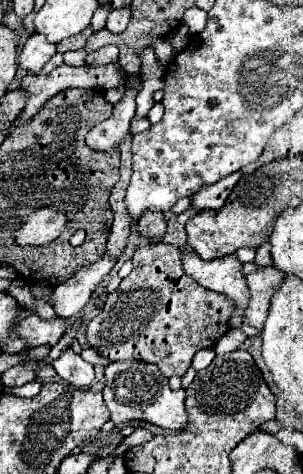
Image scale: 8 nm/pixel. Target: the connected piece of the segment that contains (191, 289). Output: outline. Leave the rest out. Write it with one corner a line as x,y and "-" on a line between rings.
144,245
134,251
132,263
132,273
122,279
100,313
88,323
88,343
108,361
148,361
158,365
166,377
182,377
194,353
214,347
226,333
232,303
184,273
178,245

